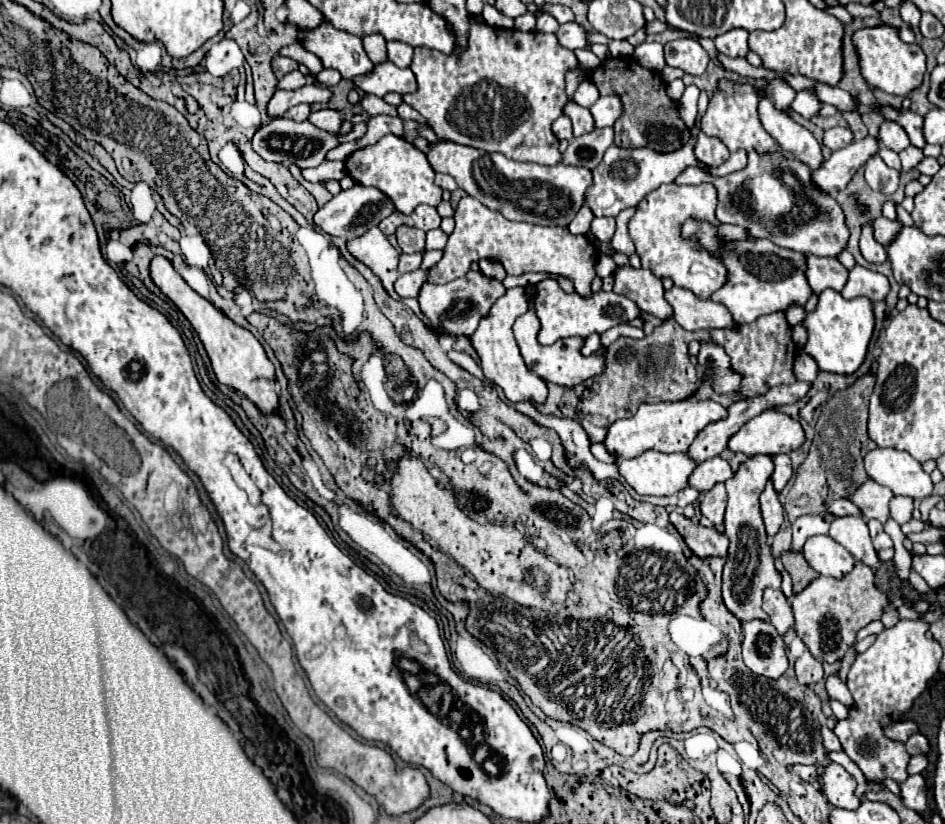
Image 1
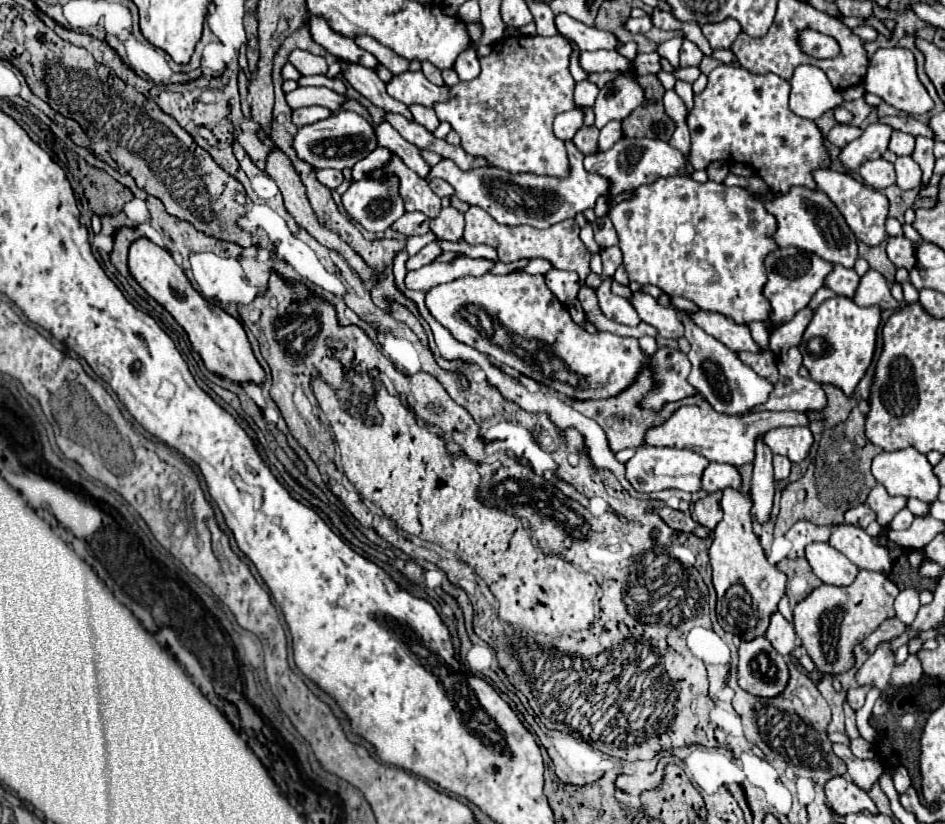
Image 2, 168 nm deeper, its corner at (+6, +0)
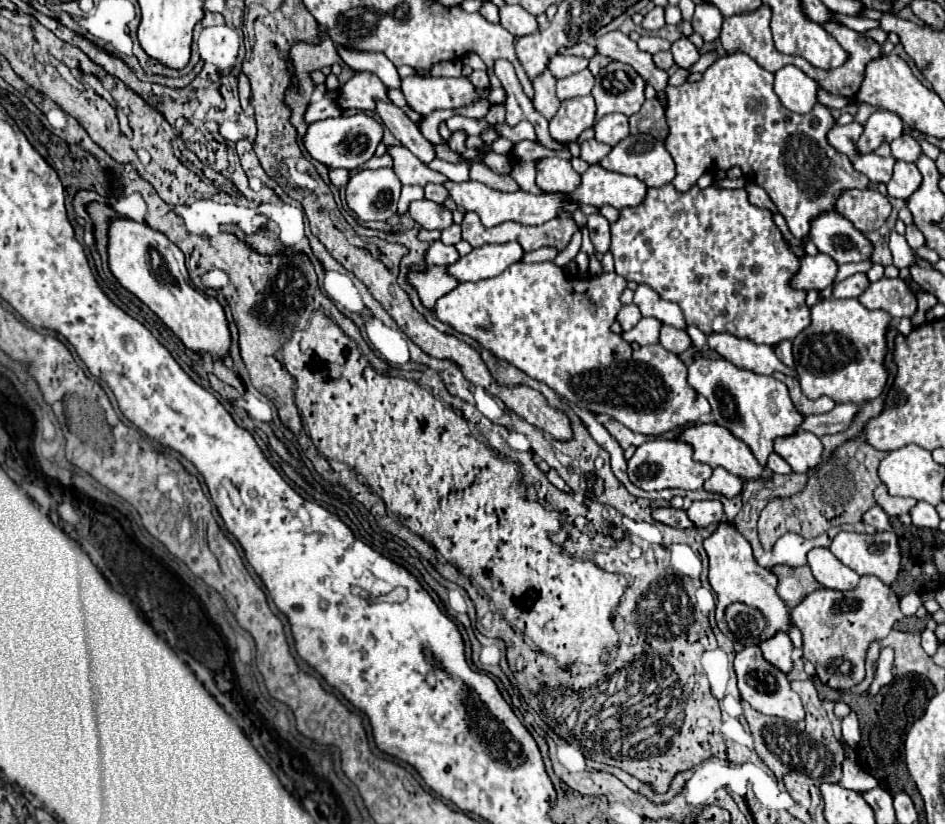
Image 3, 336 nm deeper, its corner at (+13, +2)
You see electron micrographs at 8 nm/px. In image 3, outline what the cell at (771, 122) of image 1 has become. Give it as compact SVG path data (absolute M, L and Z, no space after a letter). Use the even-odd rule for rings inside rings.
M845 189L835 203L835 211L851 221L857 231L871 233L887 221L891 203L887 197L873 189Z

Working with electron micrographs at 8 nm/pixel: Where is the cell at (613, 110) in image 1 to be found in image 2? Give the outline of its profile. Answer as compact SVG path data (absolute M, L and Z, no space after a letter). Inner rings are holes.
M620 73L614 81L606 83L596 99L594 115L596 115L596 127L602 129L612 119L626 119L636 107L640 107L646 101L644 89L638 85L636 75L624 75Z

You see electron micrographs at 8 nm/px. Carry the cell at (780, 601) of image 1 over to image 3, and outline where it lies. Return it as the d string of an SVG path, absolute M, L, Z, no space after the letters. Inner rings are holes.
M777 631L771 639L765 639L759 643L761 651L763 651L763 657L767 661L771 661L777 669L789 673L791 667L793 667L793 661L791 661L791 639L785 631Z

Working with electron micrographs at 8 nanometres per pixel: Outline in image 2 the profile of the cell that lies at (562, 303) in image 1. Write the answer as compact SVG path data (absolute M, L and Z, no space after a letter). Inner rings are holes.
M606 279L606 281L602 281L602 285L598 287L598 303L600 303L602 313L604 313L608 319L616 321L616 323L636 327L636 325L640 323L640 319L638 319L638 313L636 313L634 305L632 305L628 299L616 297L616 295L610 291L610 283L612 283L612 279Z

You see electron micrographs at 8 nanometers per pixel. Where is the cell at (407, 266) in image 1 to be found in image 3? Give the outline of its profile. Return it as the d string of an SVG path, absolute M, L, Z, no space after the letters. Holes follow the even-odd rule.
M435 241L429 245L429 249L425 251L425 263L427 265L451 265L459 259L459 253L455 251L455 247L449 247L441 241Z

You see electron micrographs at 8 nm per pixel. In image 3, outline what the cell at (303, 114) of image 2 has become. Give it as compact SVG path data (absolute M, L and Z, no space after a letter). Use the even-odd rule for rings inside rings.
M335 91L327 93L327 99L321 99L317 103L309 103L307 111L305 111L305 123L313 123L313 121L321 121L327 117L339 117L343 111L335 105Z

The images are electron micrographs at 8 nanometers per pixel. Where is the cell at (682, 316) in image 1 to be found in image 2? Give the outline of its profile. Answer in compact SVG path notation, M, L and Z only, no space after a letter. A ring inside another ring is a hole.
M700 311L700 313L692 315L692 319L710 337L718 339L720 343L724 343L734 353L762 351L762 347L758 347L758 343L754 343L752 335L750 335L750 329L746 325L736 325L732 319L728 319L724 315L706 313L706 311Z

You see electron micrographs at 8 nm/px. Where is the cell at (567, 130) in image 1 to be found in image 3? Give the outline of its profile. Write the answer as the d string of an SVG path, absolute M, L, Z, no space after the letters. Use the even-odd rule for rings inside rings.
M573 97L561 103L555 117L549 121L549 133L553 139L569 143L577 139L585 129L593 127L595 103L593 97Z

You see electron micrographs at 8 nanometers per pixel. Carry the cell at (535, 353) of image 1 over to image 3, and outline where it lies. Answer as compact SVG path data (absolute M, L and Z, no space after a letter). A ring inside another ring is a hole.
M513 263L501 275L477 283L459 283L453 291L437 299L435 315L461 335L469 335L483 349L491 351L497 359L515 365L529 377L547 383L559 397L575 403L591 413L605 413L621 421L631 431L643 435L659 435L663 431L697 423L701 415L709 413L709 403L703 395L695 393L685 379L685 363L659 343L645 345L637 353L621 335L609 327L621 307L619 295L627 281L617 273L603 273L595 279L581 279L577 285L563 275L563 269L553 263Z

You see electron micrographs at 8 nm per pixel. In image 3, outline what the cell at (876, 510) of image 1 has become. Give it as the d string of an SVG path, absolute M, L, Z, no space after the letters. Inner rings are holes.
M879 485L875 491L873 491L873 497L875 497L875 503L889 515L889 517L897 517L897 515L903 515L903 513L909 513L909 509L915 505L915 499L911 497L891 497L885 489L885 485Z

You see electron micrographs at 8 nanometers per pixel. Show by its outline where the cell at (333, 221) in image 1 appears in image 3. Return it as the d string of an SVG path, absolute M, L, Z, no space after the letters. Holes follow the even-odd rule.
M391 167L365 169L349 179L345 201L361 221L387 221L397 213L399 193L401 181Z

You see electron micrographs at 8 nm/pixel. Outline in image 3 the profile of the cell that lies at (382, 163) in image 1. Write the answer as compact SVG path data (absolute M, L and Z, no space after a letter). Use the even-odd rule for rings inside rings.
M427 199L411 201L409 215L413 221L417 221L425 229L439 229L441 231L453 223L449 209L433 203L433 201L427 201Z

